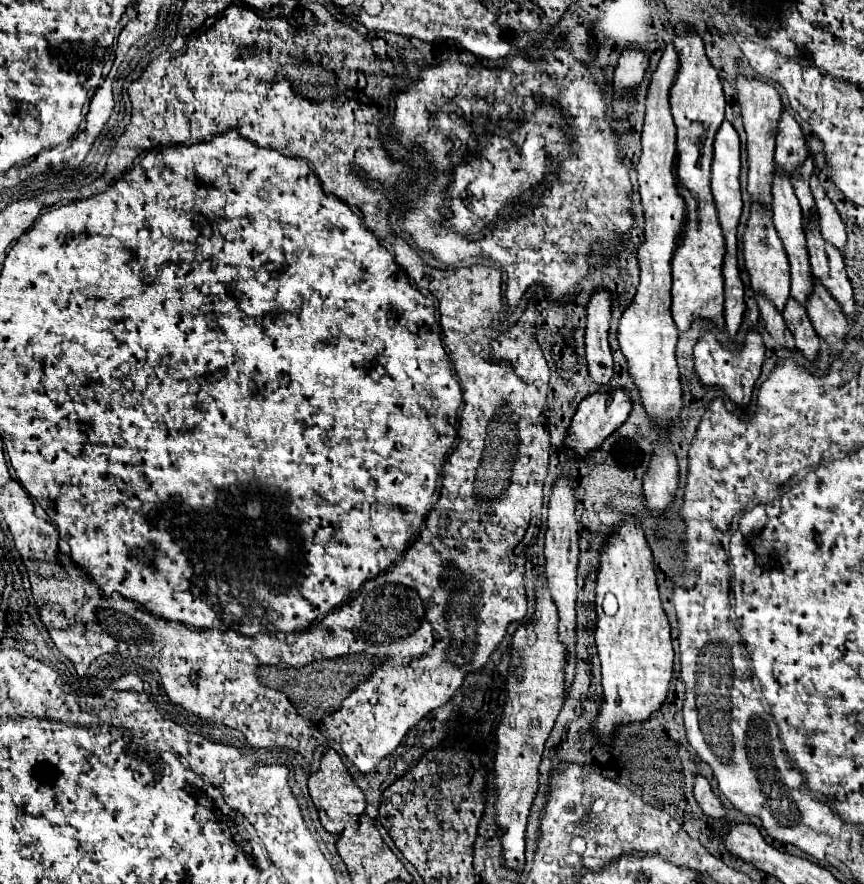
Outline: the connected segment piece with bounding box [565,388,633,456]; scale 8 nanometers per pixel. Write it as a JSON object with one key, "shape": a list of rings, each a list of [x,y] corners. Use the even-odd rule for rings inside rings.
{"shape":[[[613,388],[607,392],[595,392],[587,398],[583,398],[583,402],[579,404],[571,428],[569,428],[569,436],[565,440],[565,446],[575,450],[575,454],[589,454],[591,450],[595,450],[595,446],[599,446],[599,442],[603,442],[603,438],[607,438],[611,432],[615,432],[631,414],[633,402],[631,402],[631,394],[627,388]]]}

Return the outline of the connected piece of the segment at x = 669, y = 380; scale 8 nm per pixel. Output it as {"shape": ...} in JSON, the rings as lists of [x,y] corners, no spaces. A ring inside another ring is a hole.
{"shape":[[[669,44],[659,60],[657,70],[651,76],[651,84],[647,90],[647,112],[643,126],[643,154],[637,162],[639,174],[639,194],[645,216],[645,234],[643,242],[637,248],[637,262],[641,268],[641,280],[635,292],[631,306],[619,318],[617,340],[621,352],[629,362],[629,372],[635,378],[637,388],[641,390],[643,406],[647,414],[667,426],[669,422],[679,418],[681,410],[681,384],[679,384],[679,368],[675,360],[675,344],[677,344],[677,326],[671,318],[671,250],[675,250],[675,238],[679,238],[679,230],[683,228],[685,218],[685,202],[677,198],[673,162],[677,156],[675,150],[675,122],[669,108],[669,90],[673,86],[679,58]]]}

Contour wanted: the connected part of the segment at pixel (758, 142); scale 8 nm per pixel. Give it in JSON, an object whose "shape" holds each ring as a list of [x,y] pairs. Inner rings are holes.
{"shape":[[[737,78],[737,100],[741,104],[743,124],[747,132],[747,154],[749,154],[749,194],[753,200],[767,204],[771,200],[771,172],[773,172],[773,152],[775,152],[775,138],[777,128],[783,112],[783,104],[779,100],[777,90],[757,78]]]}

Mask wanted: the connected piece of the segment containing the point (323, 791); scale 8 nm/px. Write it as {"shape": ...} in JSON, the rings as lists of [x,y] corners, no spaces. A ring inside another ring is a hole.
{"shape":[[[333,748],[325,750],[319,768],[309,776],[309,794],[313,798],[313,804],[317,806],[323,828],[335,836],[341,834],[343,828],[351,822],[357,822],[357,818],[365,812],[365,794],[351,778],[345,764],[341,762],[341,756]]]}

